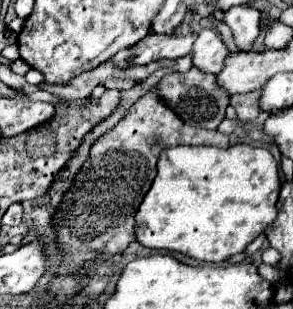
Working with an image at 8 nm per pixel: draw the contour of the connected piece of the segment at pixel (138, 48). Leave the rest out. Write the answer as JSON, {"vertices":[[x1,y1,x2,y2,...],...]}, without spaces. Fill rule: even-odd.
{"vertices":[[149,32,147,38,139,40,139,44,125,48,123,52,117,52,111,62,125,70,131,66,139,66,139,64,149,64,155,60,175,60,181,56,187,56,191,52,191,46,195,42,197,34,189,34,189,36,165,36,165,34,153,34]]}

